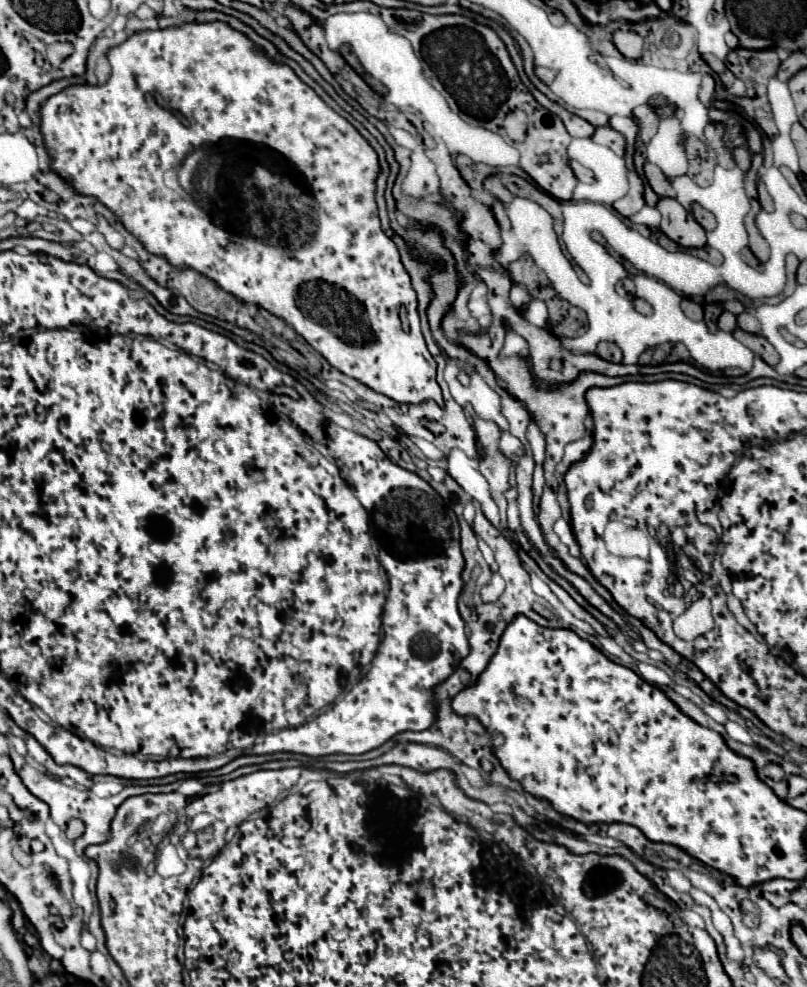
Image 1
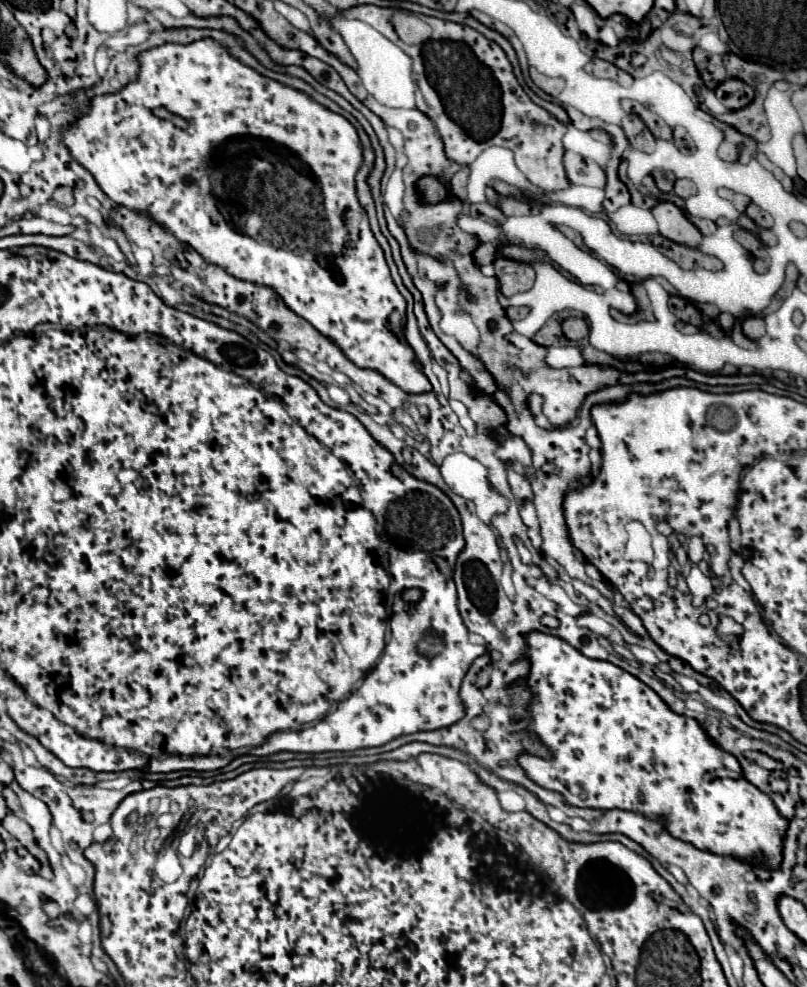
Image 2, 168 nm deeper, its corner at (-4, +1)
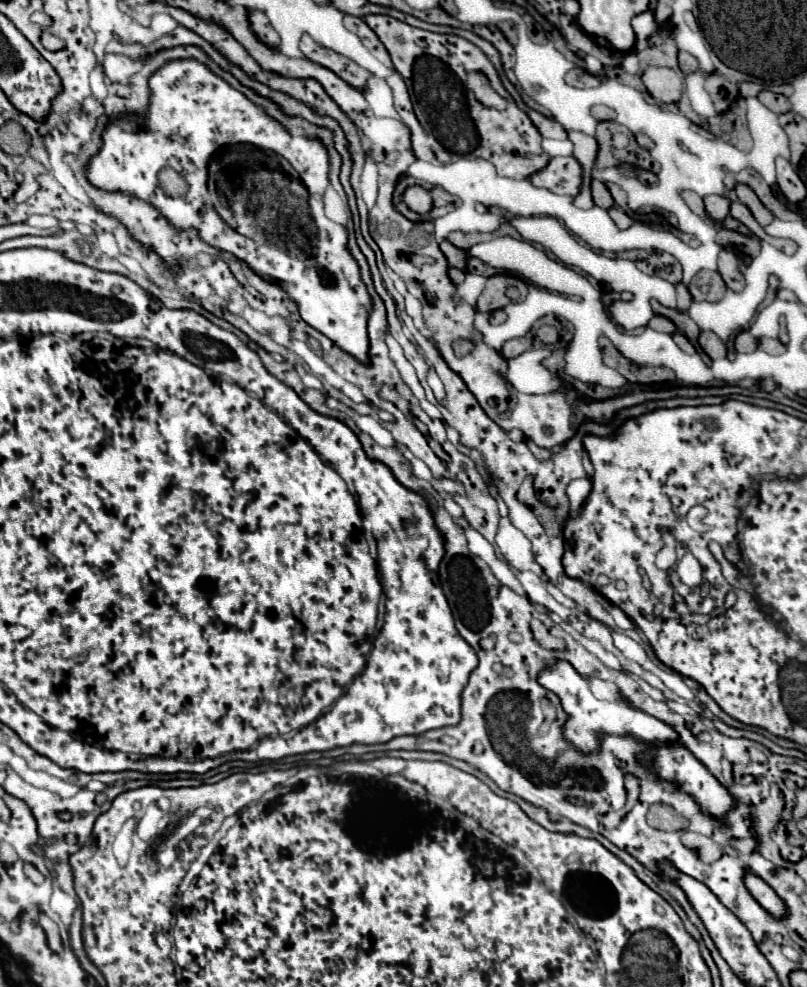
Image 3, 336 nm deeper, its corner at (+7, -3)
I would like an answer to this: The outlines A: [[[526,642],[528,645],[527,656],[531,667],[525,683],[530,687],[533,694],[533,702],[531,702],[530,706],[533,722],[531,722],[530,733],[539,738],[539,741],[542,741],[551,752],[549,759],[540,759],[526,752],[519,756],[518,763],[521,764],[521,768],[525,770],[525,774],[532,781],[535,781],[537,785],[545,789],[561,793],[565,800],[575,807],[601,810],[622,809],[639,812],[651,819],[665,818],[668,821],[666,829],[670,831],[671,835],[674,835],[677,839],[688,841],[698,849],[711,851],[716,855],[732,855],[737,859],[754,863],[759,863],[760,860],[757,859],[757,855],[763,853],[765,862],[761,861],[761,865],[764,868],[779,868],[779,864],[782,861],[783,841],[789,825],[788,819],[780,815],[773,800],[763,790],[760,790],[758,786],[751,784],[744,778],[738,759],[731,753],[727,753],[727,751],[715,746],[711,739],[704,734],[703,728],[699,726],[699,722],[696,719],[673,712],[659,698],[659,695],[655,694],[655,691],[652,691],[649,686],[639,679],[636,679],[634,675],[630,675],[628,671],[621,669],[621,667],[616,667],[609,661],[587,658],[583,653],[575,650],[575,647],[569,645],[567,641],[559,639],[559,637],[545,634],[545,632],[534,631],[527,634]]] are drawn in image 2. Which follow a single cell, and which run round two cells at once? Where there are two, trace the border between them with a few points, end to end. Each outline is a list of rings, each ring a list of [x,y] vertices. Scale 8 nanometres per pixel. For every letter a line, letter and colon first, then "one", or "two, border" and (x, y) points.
A: one

